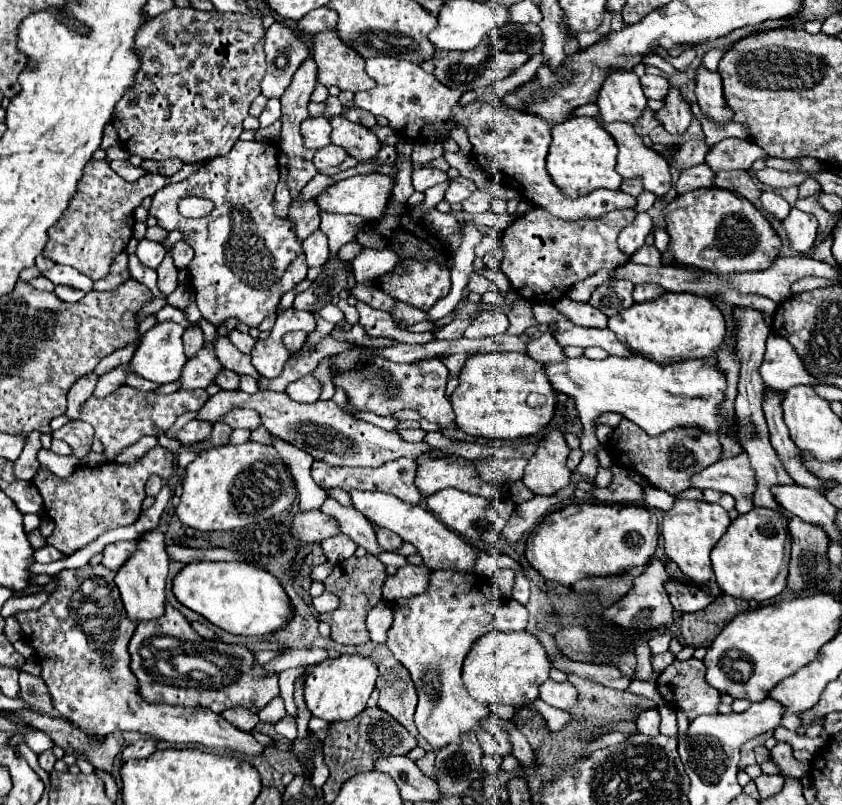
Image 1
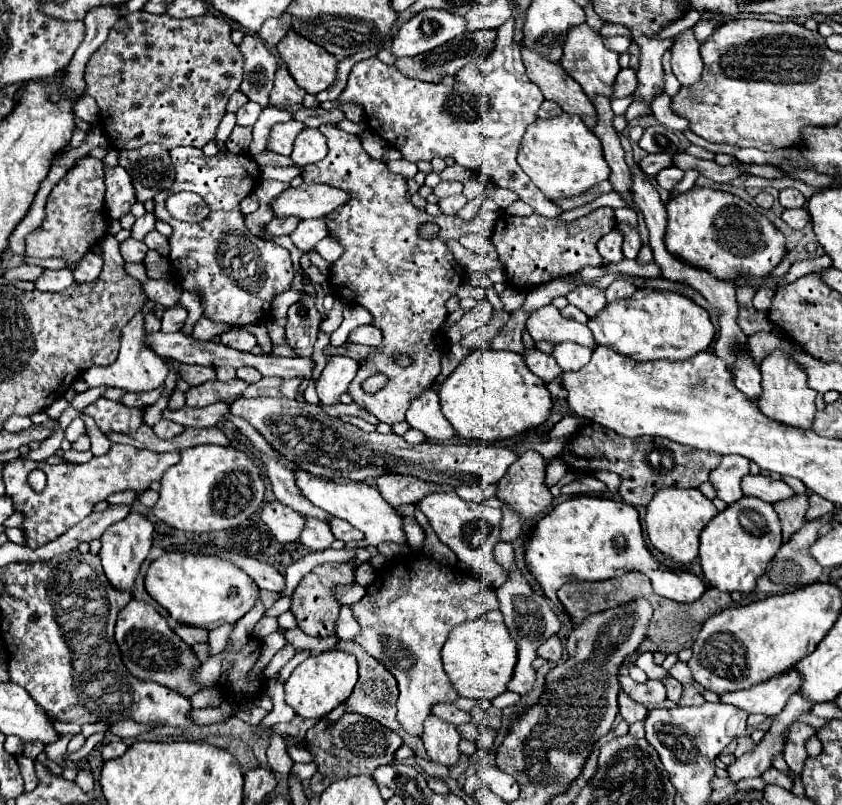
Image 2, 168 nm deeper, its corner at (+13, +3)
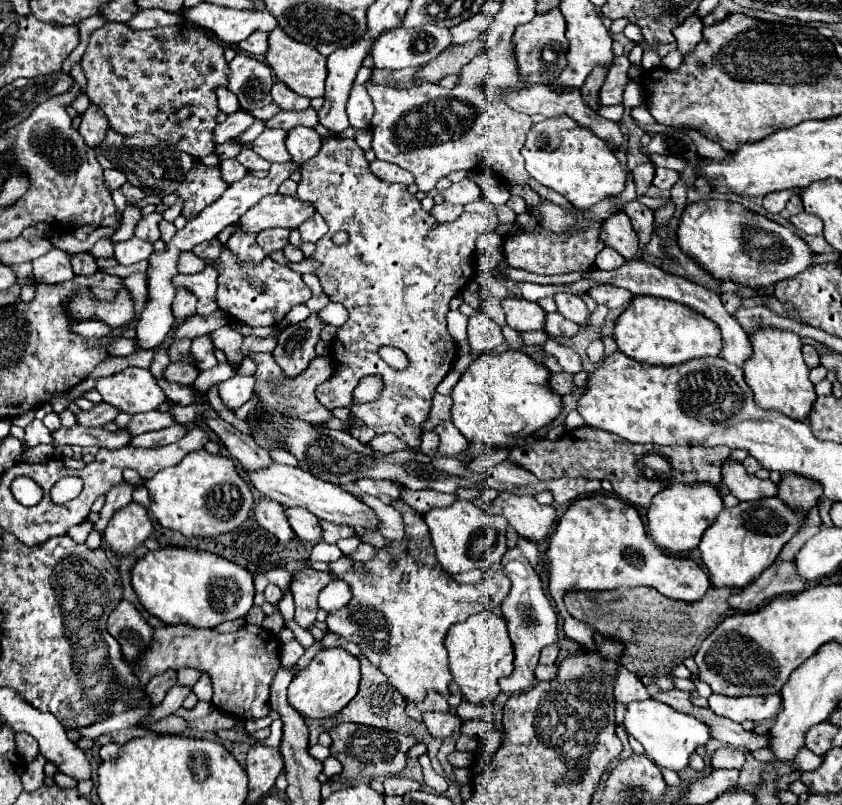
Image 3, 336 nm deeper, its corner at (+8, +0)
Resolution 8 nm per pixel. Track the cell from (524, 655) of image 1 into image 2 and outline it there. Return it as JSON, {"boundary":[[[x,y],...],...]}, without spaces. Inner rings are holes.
{"boundary":[[[479,617],[451,629],[449,639],[441,649],[441,657],[445,673],[449,675],[459,697],[491,701],[499,693],[507,691],[507,683],[511,681],[517,659],[517,645],[511,639],[505,623],[493,623]]]}

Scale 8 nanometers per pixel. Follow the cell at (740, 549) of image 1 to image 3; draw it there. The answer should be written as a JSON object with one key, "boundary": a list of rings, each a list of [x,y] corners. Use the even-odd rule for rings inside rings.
{"boundary":[[[762,498],[754,502],[740,502],[734,508],[724,508],[716,522],[704,532],[700,542],[702,562],[708,568],[712,586],[744,588],[754,582],[764,568],[768,568],[780,554],[782,546],[798,532],[804,516],[792,512],[778,498]]]}

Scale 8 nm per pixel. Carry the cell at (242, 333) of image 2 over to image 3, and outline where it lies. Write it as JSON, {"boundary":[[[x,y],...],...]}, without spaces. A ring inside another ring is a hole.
{"boundary":[[[244,336],[242,338],[242,356],[248,356],[250,352],[270,352],[274,350],[276,340],[274,338],[256,338],[256,336]]]}

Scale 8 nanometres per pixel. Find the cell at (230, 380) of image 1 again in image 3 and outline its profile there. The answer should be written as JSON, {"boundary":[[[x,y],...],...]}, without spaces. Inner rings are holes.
{"boundary":[[[174,362],[164,370],[164,376],[168,382],[176,382],[182,386],[194,384],[198,374],[200,374],[200,370],[196,366],[192,366],[190,362]]]}

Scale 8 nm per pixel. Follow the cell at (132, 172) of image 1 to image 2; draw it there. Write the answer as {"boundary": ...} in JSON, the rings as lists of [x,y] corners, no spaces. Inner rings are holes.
{"boundary":[[[107,167],[105,169],[105,207],[109,217],[119,219],[121,215],[129,213],[135,199],[135,189],[131,185],[131,177],[123,167]]]}

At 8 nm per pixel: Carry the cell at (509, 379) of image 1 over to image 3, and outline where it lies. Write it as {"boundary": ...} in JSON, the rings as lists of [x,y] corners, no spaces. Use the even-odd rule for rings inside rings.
{"boundary":[[[520,350],[484,354],[474,360],[452,388],[452,422],[469,443],[506,446],[512,438],[524,438],[550,424],[562,410],[560,394],[548,388],[550,372]]]}

